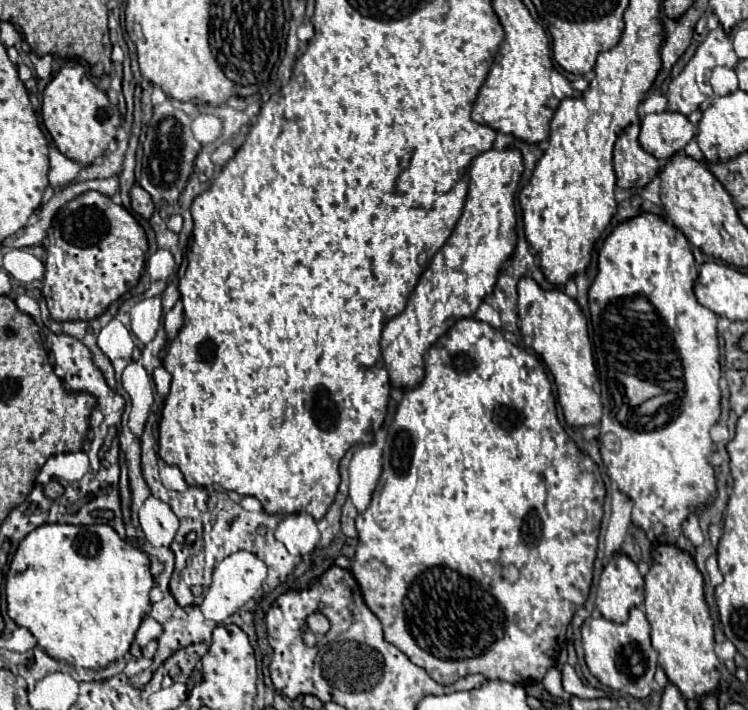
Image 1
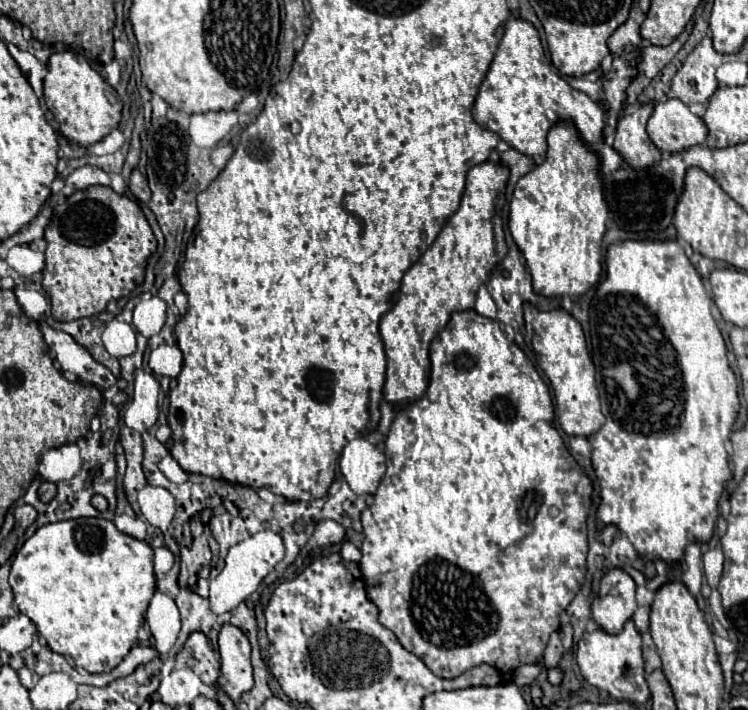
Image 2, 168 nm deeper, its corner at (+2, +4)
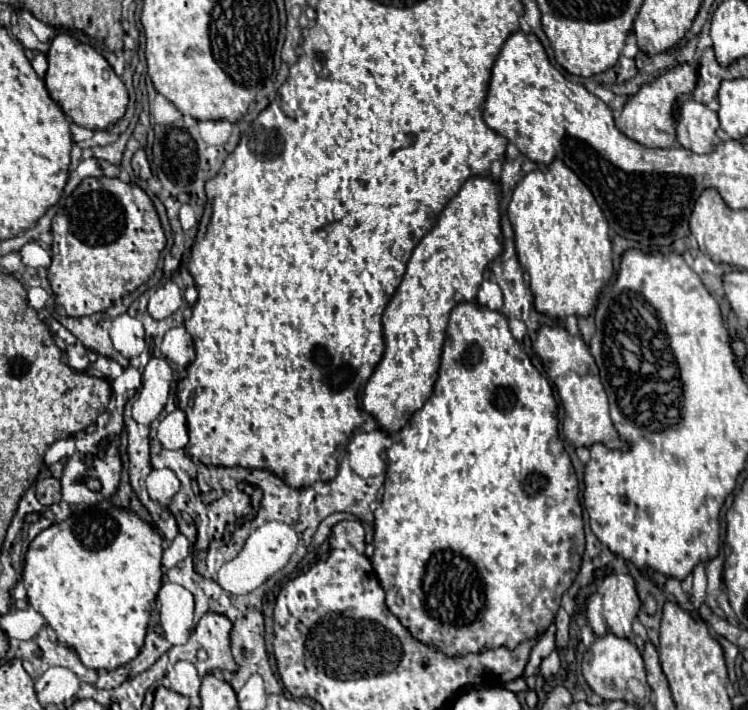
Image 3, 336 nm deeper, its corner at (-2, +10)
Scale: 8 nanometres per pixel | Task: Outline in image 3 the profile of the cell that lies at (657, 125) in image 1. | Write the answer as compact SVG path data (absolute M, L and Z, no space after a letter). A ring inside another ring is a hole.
M683 98L679 102L679 124L677 124L677 142L695 152L709 154L715 150L715 132L719 128L717 112L707 108L701 102Z

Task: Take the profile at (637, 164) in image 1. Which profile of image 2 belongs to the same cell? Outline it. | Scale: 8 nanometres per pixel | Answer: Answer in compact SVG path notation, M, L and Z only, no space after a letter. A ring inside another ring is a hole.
M643 104L633 114L625 114L617 124L613 148L633 170L649 168L661 160L661 152L655 148L655 144L649 140L645 132L645 124L651 112L653 106Z

